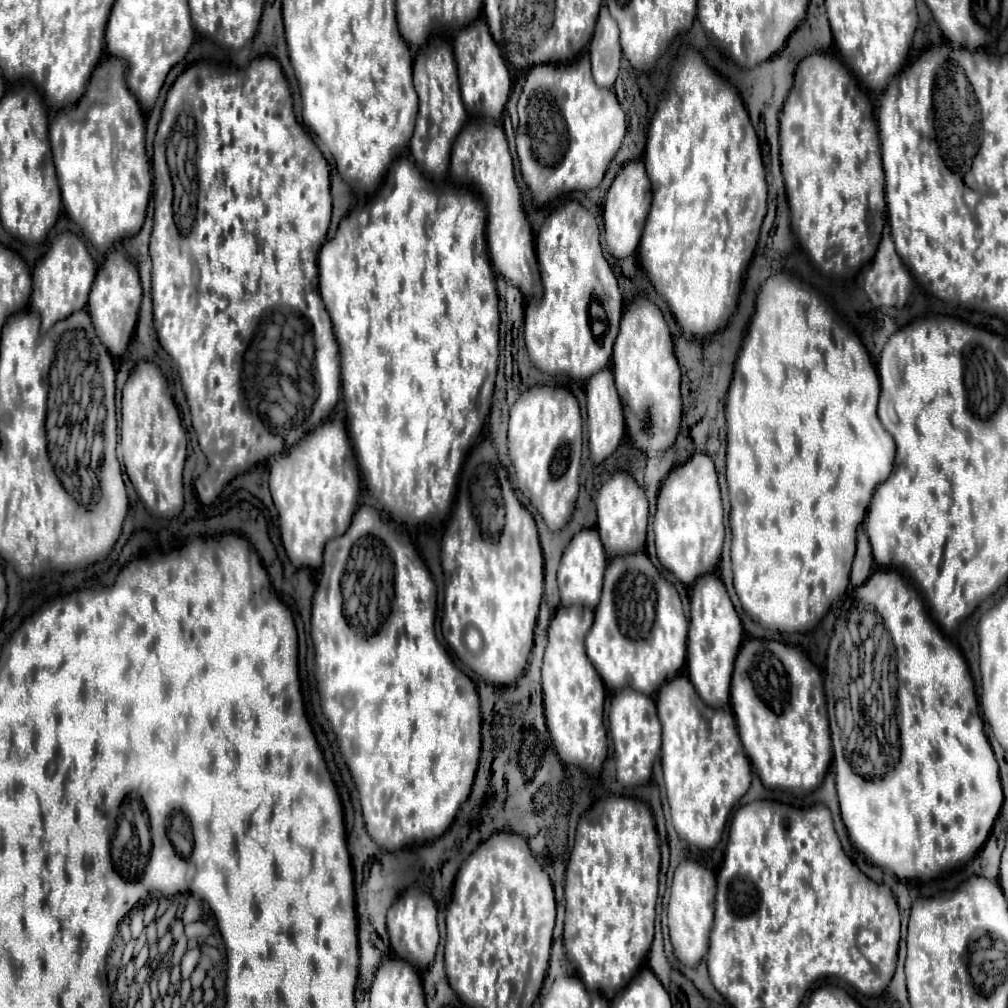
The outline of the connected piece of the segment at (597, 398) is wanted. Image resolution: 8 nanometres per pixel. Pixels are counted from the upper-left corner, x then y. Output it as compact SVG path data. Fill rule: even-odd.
M609 368L597 372L587 382L587 432L589 432L589 458L593 464L601 464L605 458L609 458L625 438L623 406L615 390L613 372Z

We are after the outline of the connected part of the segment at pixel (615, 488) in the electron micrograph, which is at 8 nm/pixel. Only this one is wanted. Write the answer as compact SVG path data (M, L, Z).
M615 472L597 494L597 532L607 556L613 558L623 556L625 552L641 552L647 538L647 520L649 504L645 498L645 490L637 486L637 482L629 474Z

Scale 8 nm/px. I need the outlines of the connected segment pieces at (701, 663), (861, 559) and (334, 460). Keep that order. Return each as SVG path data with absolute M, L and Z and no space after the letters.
M701 576L691 588L691 624L687 640L687 676L697 688L697 694L711 708L729 706L729 686L733 662L743 642L741 620L729 600L723 582L715 576Z
M863 528L857 534L857 554L855 554L855 562L853 562L853 570L851 570L851 586L859 588L873 570L873 556L871 556L871 546L867 540L867 534L863 532Z
M329 418L289 452L275 456L269 466L269 488L279 514L281 540L291 564L295 568L319 570L327 540L345 534L359 506L361 476L345 424Z

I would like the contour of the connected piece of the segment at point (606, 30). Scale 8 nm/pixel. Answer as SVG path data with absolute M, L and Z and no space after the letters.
M603 6L595 26L595 34L589 44L589 60L595 84L599 88L611 88L615 84L619 64L621 64L621 44L617 22L611 18L609 10Z

